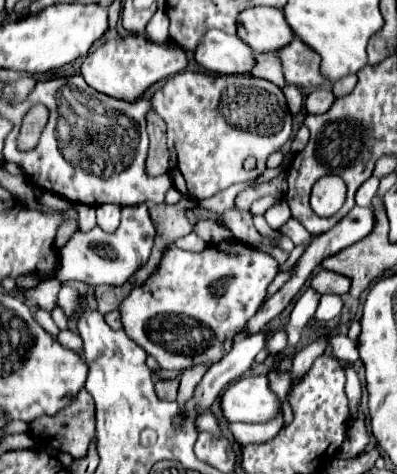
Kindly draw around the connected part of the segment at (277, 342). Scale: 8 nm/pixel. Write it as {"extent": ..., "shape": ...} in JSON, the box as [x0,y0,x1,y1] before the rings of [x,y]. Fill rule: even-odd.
{"extent":[266,329,286,355],"shape":[[[280,329],[280,331],[274,331],[274,335],[270,337],[270,341],[266,343],[266,351],[268,355],[278,355],[286,349],[286,333]]]}

